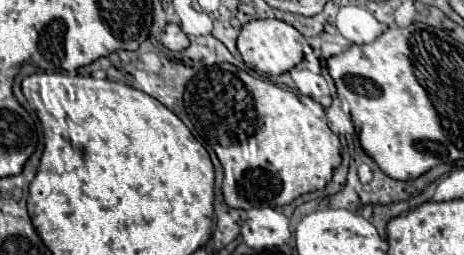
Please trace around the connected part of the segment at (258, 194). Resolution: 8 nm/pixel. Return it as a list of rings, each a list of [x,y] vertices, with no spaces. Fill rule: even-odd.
[[[232,64],[194,74],[186,84],[184,108],[224,168],[222,194],[230,208],[286,206],[306,192],[322,190],[340,164],[340,140],[328,128],[326,112],[318,102],[258,80]]]

